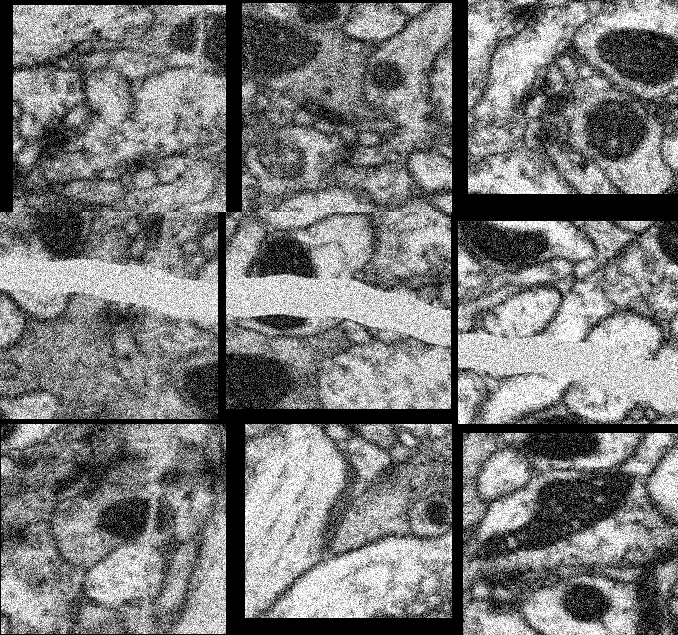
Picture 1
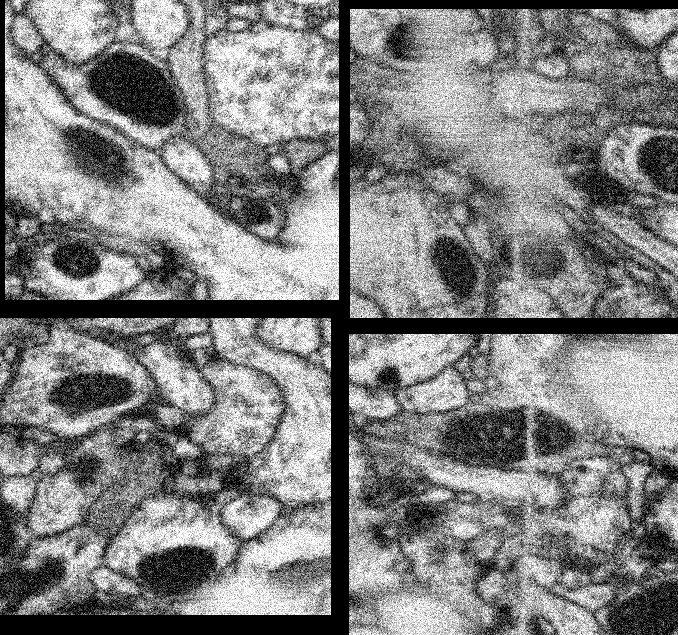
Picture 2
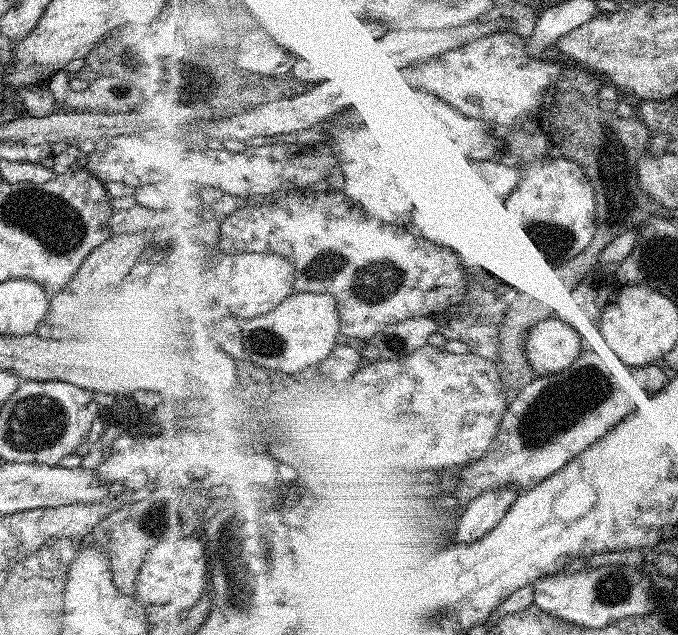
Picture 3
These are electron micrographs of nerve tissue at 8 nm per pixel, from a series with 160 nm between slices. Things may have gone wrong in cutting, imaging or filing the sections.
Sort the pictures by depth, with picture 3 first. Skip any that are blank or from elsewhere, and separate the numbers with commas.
3, 2, 1

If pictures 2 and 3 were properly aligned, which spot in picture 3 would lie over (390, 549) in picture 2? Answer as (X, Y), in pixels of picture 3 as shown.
(303, 209)

